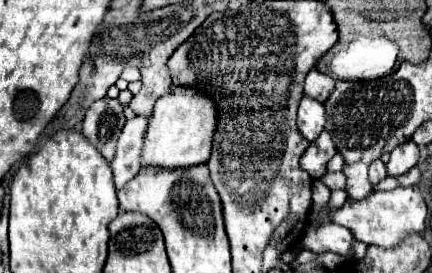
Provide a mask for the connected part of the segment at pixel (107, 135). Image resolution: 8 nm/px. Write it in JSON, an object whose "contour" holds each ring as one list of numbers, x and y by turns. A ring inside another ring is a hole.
{"contour":[[101,98,93,102,83,120,83,134,89,142,111,162,115,156,115,144,125,124,123,106,117,98]]}

